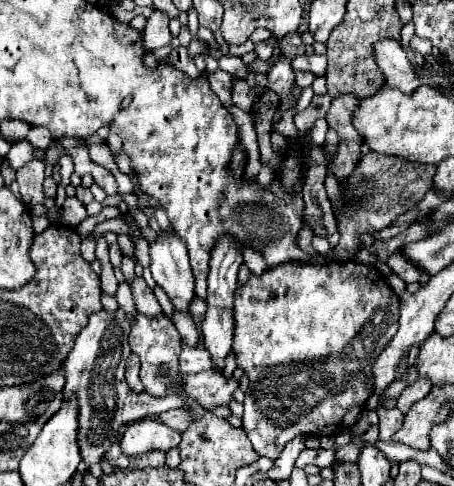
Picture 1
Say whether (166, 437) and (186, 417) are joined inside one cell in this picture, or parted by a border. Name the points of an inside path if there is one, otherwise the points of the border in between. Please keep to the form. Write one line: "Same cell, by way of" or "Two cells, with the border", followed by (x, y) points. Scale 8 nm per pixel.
Two cells, with the border (157, 417), (158, 420), (162, 421), (162, 424), (166, 424), (167, 427), (173, 428), (174, 430), (178, 430), (178, 432), (182, 433)

